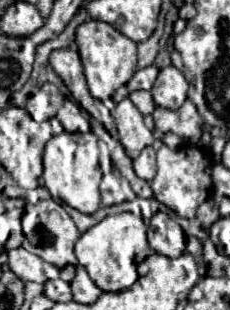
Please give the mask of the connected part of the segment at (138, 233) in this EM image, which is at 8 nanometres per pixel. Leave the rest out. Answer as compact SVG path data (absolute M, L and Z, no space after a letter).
M129 212L103 218L99 224L83 232L75 244L77 264L85 266L91 280L105 292L119 292L135 284L137 264L149 254L153 252L147 244L147 224L143 222L143 218L133 216Z

